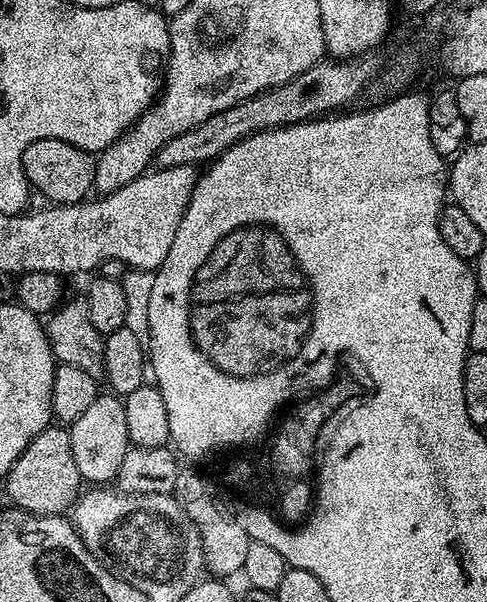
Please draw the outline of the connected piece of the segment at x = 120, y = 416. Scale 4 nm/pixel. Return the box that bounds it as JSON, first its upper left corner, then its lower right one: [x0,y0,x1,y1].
[69,393,132,485]

